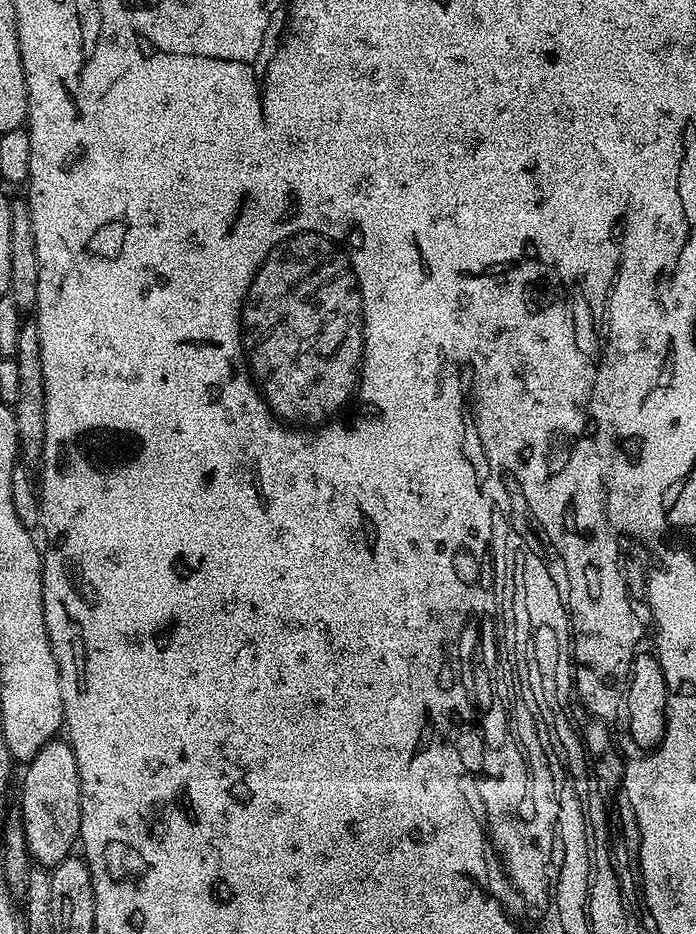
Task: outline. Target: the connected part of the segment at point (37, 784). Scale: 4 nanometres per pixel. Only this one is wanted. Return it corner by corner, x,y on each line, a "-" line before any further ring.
53,738
33,760
27,761
24,781
19,781
20,805
28,854
39,867
51,870
73,855
80,839
80,775
72,745
64,738

